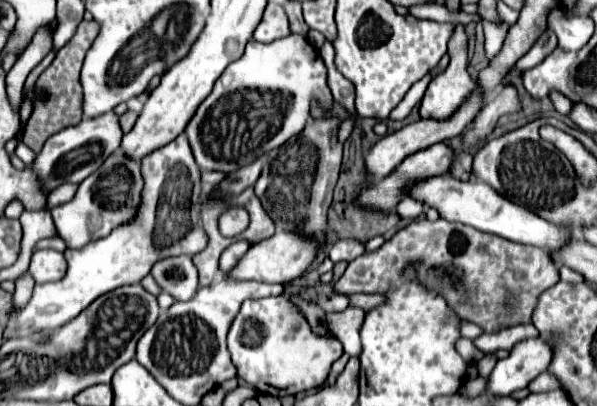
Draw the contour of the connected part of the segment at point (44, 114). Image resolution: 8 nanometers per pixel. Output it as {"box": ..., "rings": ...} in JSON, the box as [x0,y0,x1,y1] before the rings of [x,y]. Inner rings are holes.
{"box":[22,19,100,153],"rings":[[[82,19],[74,37],[56,53],[56,59],[40,75],[40,103],[36,103],[36,107],[24,127],[24,133],[22,133],[22,143],[28,145],[34,153],[40,151],[40,147],[46,143],[46,139],[50,135],[54,135],[56,131],[80,123],[80,99],[82,99],[80,69],[82,69],[86,51],[98,37],[98,31],[100,31],[100,25],[96,21]]]}

